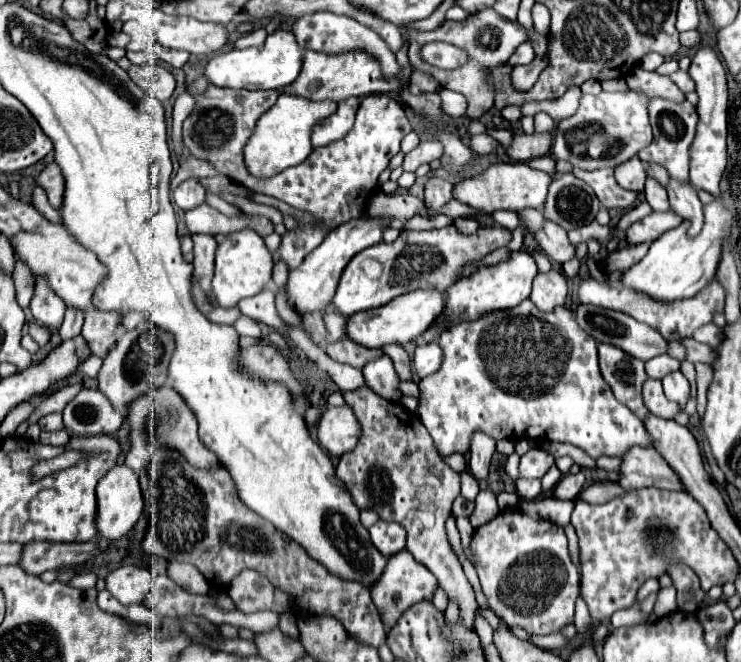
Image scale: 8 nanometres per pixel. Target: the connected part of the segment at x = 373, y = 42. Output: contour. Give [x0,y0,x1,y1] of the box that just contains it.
[293,12,399,74]

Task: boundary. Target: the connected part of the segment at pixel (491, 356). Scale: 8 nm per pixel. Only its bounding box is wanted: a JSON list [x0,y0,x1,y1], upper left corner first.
[417,300,651,458]

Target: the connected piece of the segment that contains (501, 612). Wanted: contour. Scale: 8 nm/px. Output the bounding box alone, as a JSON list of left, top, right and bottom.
[471,508,579,634]

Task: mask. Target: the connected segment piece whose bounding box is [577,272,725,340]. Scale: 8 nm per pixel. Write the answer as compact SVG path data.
M609 272L607 274L607 282L599 282L593 276L587 276L581 284L579 284L579 292L577 298L581 304L595 304L595 306L603 306L603 308L613 308L619 312L625 312L629 316L633 316L639 322L645 322L649 326L653 326L657 332L661 332L667 340L669 338L691 338L693 332L709 322L713 322L713 316L717 312L723 312L725 308L725 288L717 282L711 280L701 292L697 292L693 298L689 300L681 300L681 302L661 302L653 296L641 294L637 290L627 288L623 282L623 272Z

